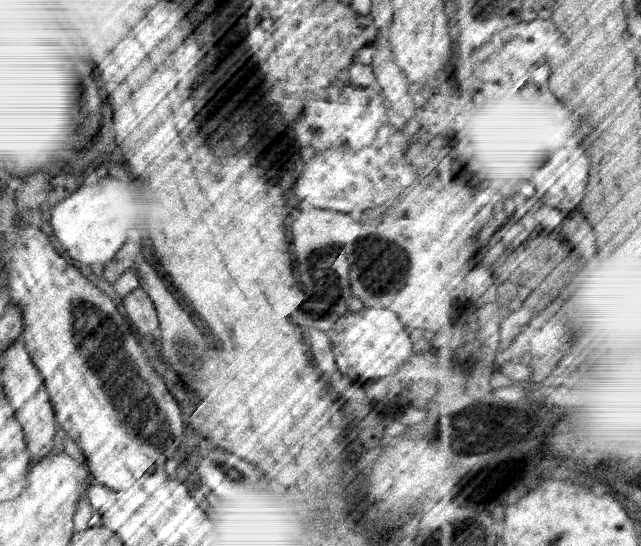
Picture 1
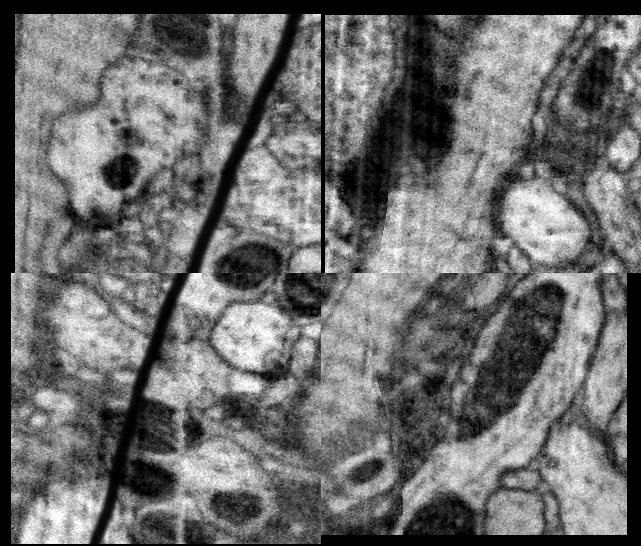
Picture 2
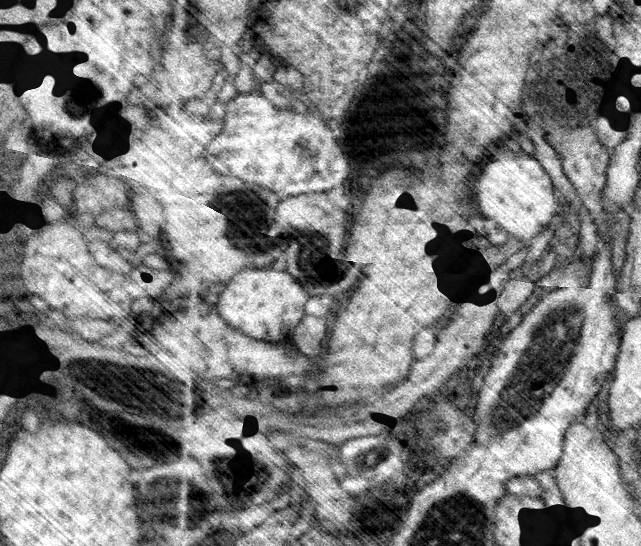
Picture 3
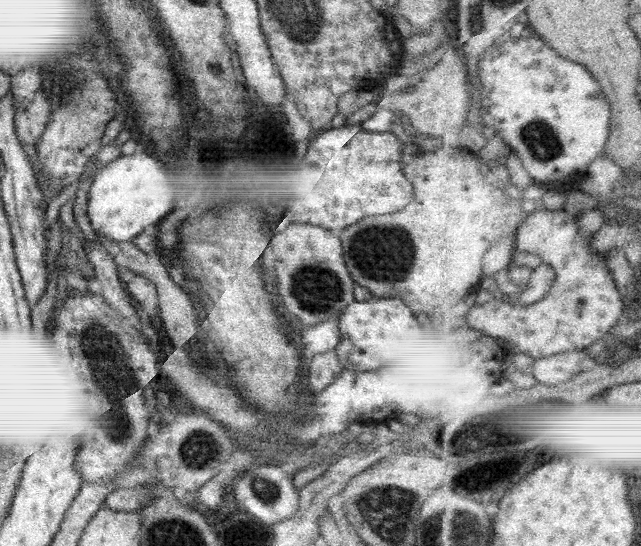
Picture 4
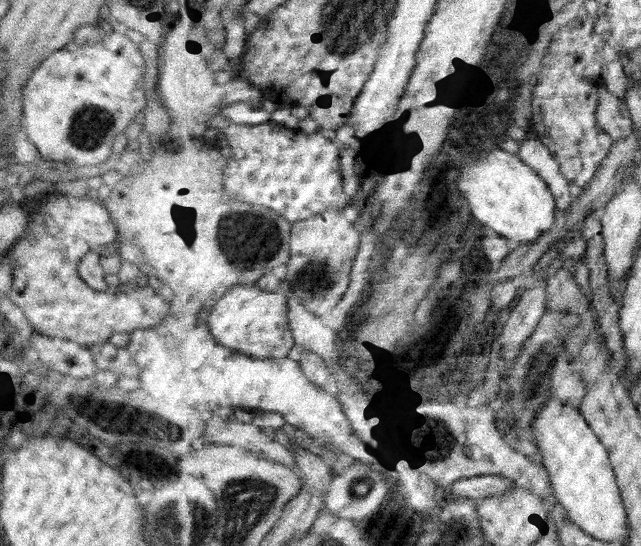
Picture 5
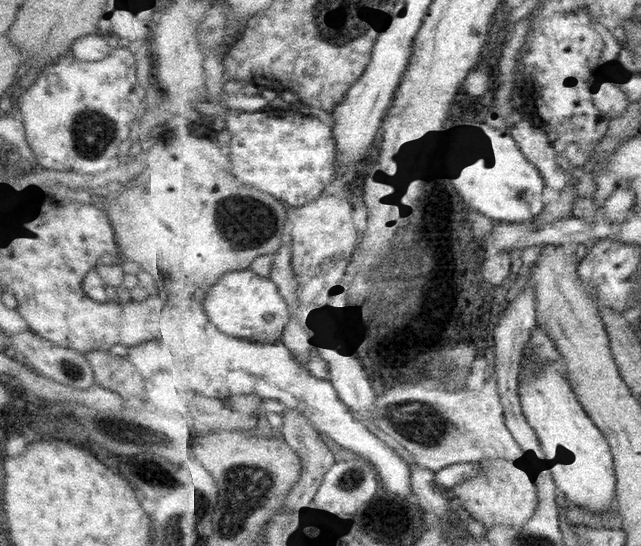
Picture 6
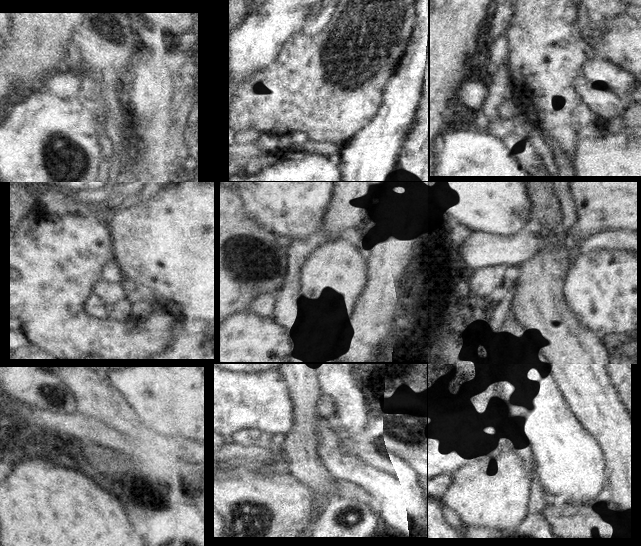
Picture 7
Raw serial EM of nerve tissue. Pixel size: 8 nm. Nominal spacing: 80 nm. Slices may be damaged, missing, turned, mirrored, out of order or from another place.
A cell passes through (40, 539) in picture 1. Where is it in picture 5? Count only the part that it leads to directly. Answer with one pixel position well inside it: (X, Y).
(583, 476)

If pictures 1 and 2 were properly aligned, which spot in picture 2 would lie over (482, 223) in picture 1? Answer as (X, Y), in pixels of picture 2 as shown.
(179, 245)

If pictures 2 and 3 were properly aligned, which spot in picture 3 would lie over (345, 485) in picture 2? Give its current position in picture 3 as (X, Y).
(364, 465)

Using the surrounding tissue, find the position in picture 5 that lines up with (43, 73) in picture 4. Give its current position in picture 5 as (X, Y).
(606, 81)

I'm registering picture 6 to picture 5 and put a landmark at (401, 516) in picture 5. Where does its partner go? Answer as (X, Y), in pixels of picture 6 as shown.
(398, 503)

